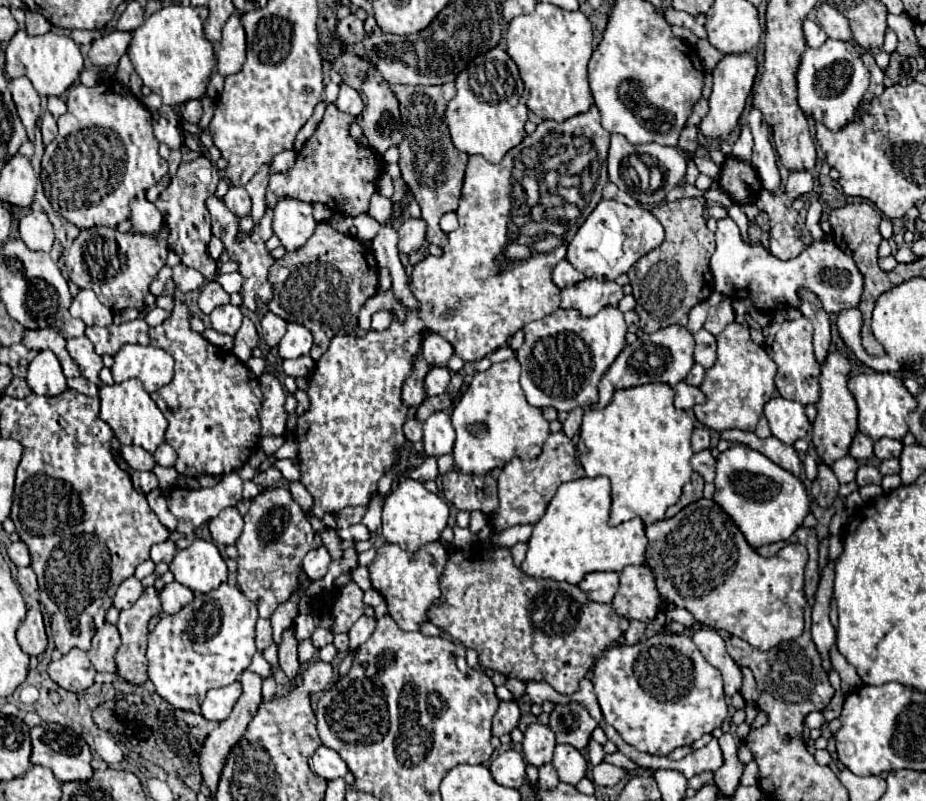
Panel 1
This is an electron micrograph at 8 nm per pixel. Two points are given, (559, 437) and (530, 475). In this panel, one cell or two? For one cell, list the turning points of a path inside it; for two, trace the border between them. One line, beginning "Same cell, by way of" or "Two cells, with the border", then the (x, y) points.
Same cell, by way of (547, 450), (534, 473)

